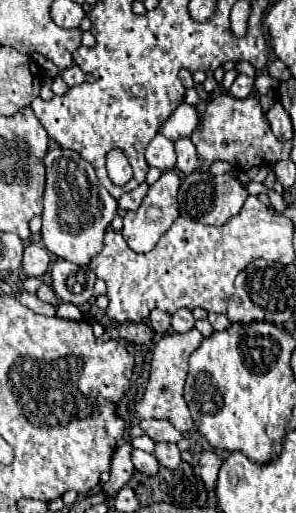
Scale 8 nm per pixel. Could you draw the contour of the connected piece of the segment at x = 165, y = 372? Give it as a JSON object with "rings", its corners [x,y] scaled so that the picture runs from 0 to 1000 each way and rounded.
{"rings":[[[645,639],[639,647],[618,647],[618,651],[598,651],[598,647],[557,651],[524,673],[503,749],[497,749],[483,780],[456,791],[463,811],[476,819],[483,815],[564,815],[618,846],[652,834],[639,795],[632,795],[632,788],[618,780],[618,749],[625,749],[625,733],[632,733],[632,702],[645,694],[645,686],[679,671],[679,663],[686,663],[686,655],[672,651],[672,643]]]}

